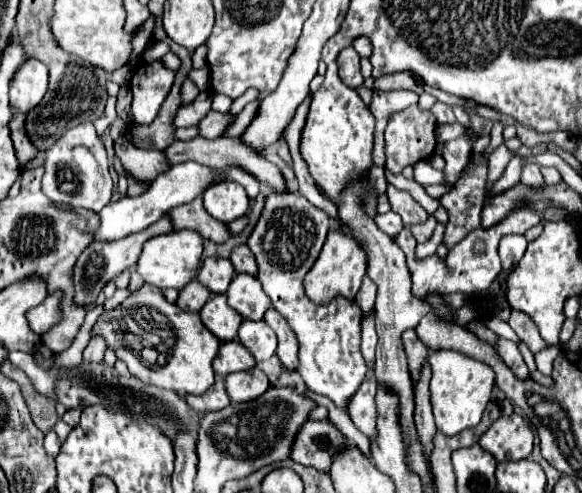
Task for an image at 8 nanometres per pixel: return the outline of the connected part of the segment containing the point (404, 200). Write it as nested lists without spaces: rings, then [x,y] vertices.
[[[387,184],[387,198],[391,204],[391,210],[397,212],[403,220],[405,226],[413,226],[413,224],[423,224],[427,220],[427,212],[425,208],[421,208],[407,190],[399,190],[393,184]]]

